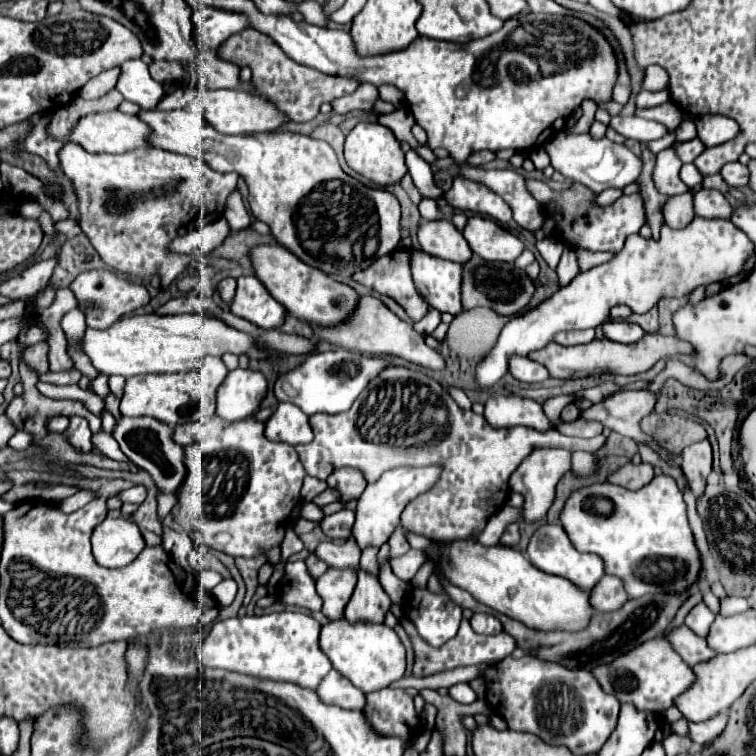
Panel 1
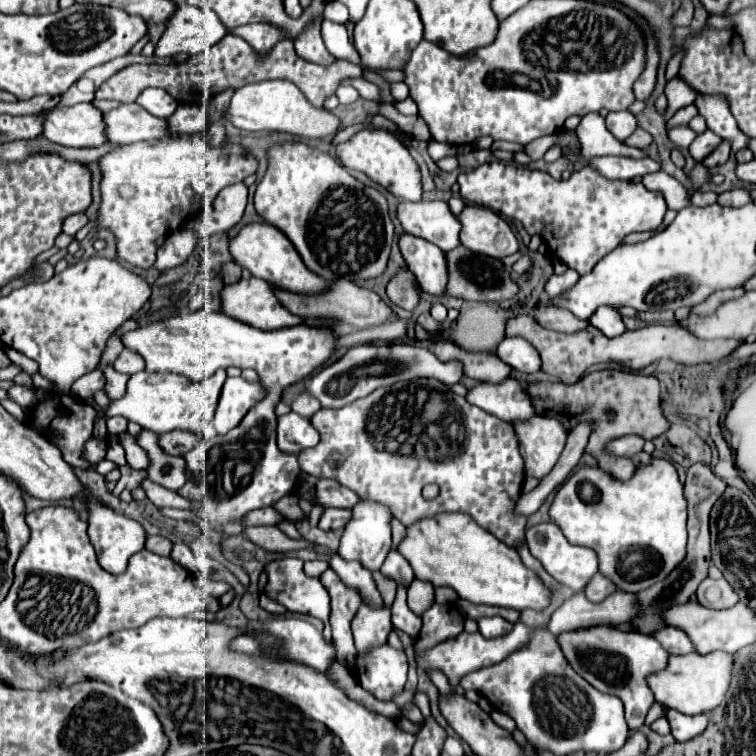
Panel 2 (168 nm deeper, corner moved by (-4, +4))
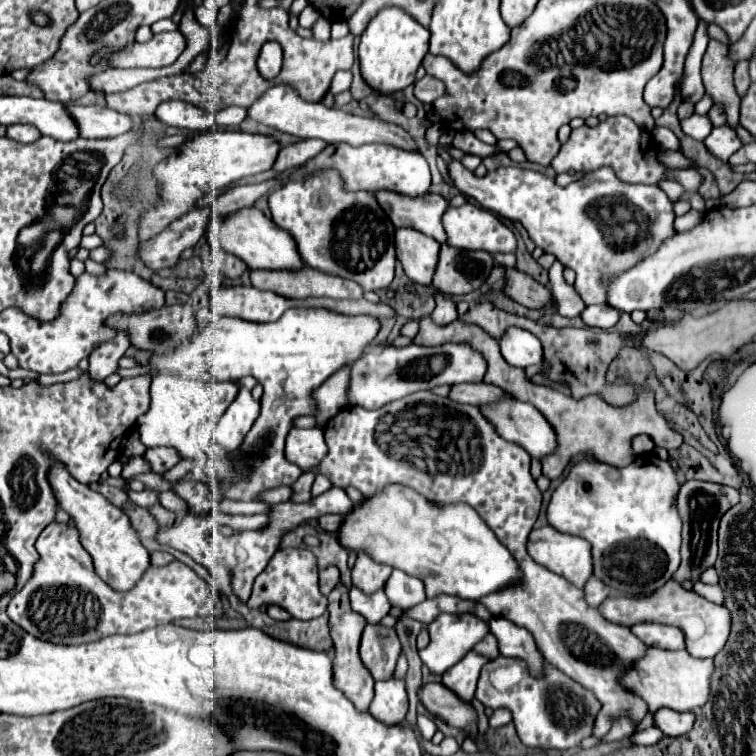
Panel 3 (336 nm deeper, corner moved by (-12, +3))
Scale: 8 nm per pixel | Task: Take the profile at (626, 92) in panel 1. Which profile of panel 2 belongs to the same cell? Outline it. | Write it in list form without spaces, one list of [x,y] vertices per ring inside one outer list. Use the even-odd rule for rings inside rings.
[[[656,47],[648,49],[648,61],[646,61],[646,67],[644,71],[640,73],[640,77],[636,79],[634,83],[634,95],[636,99],[640,101],[646,101],[654,89],[654,83],[656,83],[656,69],[658,69],[658,53],[656,53]]]

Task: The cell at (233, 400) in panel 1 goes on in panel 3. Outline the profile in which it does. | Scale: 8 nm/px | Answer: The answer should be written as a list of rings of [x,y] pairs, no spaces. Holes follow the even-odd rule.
[[[240,388],[236,400],[228,406],[214,432],[214,440],[224,448],[224,452],[232,452],[242,446],[244,436],[258,418],[258,410],[260,404],[252,398],[250,390]]]

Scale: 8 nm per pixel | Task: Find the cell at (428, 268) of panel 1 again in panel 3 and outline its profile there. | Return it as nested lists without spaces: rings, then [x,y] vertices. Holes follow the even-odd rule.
[[[396,230],[396,258],[412,282],[430,286],[438,264],[438,252],[440,244],[418,230]]]

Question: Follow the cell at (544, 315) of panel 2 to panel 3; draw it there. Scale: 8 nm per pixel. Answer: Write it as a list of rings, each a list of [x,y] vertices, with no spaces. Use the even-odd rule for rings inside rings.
[[[506,268],[504,294],[526,308],[548,308],[552,304],[550,290],[516,268]]]

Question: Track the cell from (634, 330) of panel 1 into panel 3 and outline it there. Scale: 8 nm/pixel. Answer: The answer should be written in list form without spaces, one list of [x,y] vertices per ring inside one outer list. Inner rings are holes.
[[[592,304],[592,306],[586,306],[586,308],[582,310],[580,318],[582,318],[582,322],[588,324],[590,328],[608,330],[608,328],[612,328],[612,326],[618,322],[618,310],[612,308],[612,306],[608,306],[608,304],[604,304],[604,306]]]

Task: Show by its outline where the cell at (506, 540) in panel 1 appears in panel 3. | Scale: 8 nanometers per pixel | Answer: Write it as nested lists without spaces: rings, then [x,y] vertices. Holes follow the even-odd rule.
[[[496,658],[484,666],[478,688],[476,688],[476,700],[480,700],[484,706],[496,710],[496,708],[508,708],[514,716],[516,732],[522,740],[522,744],[532,748],[574,748],[580,744],[582,738],[588,738],[592,734],[596,712],[600,710],[600,702],[594,698],[592,692],[584,690],[580,684],[576,684],[572,678],[550,666],[544,664],[546,676],[536,680],[528,672],[526,663],[518,658]]]

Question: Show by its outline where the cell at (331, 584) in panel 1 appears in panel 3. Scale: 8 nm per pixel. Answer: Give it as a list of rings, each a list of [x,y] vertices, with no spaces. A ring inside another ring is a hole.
[[[338,584],[328,596],[328,612],[330,612],[330,634],[332,634],[334,650],[336,650],[336,656],[334,656],[334,686],[340,692],[346,694],[346,698],[356,706],[358,712],[368,712],[368,706],[374,698],[374,680],[368,674],[368,670],[364,668],[360,654],[358,654],[360,636],[362,636],[362,630],[366,626],[366,620],[364,620],[364,616],[356,614],[350,608],[348,590],[342,584]]]

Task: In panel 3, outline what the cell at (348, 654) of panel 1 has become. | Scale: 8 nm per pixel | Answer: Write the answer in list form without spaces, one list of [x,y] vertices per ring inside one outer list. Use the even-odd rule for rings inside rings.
[[[390,678],[386,682],[376,682],[374,688],[376,688],[376,696],[370,704],[370,714],[380,722],[384,722],[386,726],[402,724],[408,712],[404,682]]]

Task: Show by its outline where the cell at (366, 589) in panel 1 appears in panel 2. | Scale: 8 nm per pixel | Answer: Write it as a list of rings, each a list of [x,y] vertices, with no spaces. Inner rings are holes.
[[[366,601],[360,603],[360,609],[358,609],[356,617],[352,619],[354,643],[356,643],[358,651],[366,651],[368,647],[386,643],[390,629],[392,629],[390,607],[386,607],[386,605],[372,607]]]

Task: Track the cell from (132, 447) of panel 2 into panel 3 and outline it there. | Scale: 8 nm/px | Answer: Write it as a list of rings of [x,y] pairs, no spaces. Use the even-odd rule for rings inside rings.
[[[132,456],[130,462],[124,466],[124,470],[122,470],[120,476],[122,476],[124,480],[130,480],[130,478],[134,478],[134,476],[138,476],[138,474],[144,474],[144,472],[148,472],[146,460],[144,460],[142,456]]]

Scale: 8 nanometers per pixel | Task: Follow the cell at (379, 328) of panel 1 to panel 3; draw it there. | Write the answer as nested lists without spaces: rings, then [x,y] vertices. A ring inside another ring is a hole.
[[[304,266],[300,274],[288,274],[288,270],[250,270],[250,282],[260,290],[272,290],[286,298],[362,298],[362,288],[356,282],[312,270],[310,266]]]

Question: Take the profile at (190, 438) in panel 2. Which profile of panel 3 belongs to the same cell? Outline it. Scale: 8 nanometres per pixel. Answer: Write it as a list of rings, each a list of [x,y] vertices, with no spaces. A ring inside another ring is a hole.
[[[148,448],[144,454],[144,460],[148,462],[150,472],[162,474],[162,472],[170,470],[172,466],[176,466],[180,462],[180,456],[172,448]]]

